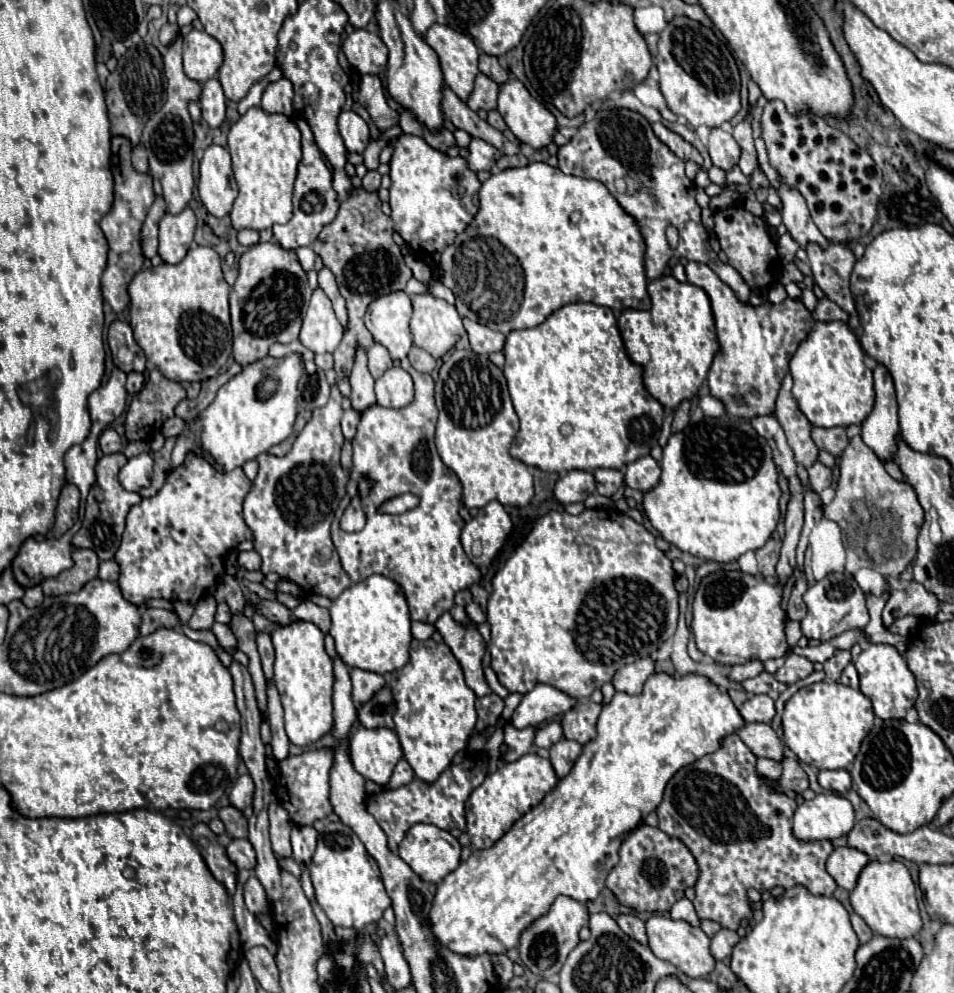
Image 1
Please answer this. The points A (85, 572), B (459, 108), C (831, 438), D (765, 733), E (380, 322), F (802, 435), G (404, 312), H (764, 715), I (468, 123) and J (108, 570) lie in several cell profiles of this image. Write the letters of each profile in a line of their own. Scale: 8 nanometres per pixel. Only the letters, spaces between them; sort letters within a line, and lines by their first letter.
A
B I
C
D
E G
F
H
J

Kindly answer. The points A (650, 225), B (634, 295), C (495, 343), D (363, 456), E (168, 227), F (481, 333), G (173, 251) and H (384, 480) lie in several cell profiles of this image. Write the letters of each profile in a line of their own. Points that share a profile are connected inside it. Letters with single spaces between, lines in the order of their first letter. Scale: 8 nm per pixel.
A
B
C F
D H
E G

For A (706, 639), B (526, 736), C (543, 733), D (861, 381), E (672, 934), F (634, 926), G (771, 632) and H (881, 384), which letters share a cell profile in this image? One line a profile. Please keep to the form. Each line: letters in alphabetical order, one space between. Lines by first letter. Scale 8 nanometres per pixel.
A G
B
C
D
E
F
H

